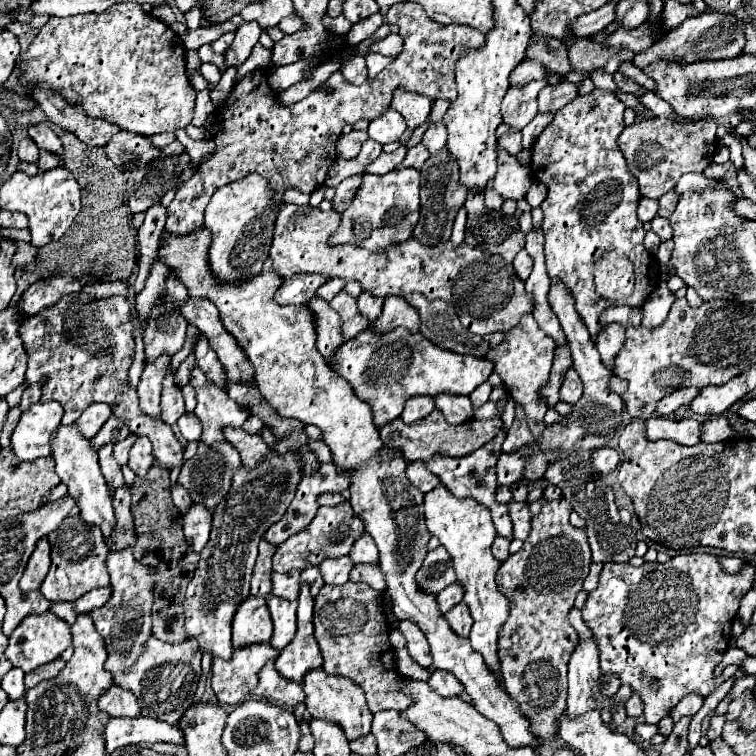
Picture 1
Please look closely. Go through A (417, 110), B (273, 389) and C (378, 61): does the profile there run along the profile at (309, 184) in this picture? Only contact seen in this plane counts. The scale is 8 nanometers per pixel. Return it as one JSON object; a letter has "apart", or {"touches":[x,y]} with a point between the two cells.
{"A":{"touches":[411,91]},"B":{"touches":[183,234]},"C":{"touches":[381,70]}}

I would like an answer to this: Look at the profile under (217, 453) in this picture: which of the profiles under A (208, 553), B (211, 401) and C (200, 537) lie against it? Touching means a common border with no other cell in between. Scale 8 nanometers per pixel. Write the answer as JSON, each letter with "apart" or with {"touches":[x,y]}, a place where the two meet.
{"A":{"touches":[228,489]},"B":{"touches":[211,443]},"C":{"touches":[204,505]}}

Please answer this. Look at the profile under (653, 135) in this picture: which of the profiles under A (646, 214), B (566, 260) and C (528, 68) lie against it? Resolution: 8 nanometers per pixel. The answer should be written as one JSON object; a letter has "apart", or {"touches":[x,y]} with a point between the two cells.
{"A":{"touches":[650,197]},"B":{"touches":[627,164]},"C":"apart"}

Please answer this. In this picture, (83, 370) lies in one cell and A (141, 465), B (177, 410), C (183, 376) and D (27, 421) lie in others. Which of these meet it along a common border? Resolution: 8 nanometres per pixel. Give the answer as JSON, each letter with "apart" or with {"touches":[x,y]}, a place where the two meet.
{"A":{"touches":[151,444]},"B":{"touches":[164,422]},"C":"apart","D":{"touches":[60,406]}}

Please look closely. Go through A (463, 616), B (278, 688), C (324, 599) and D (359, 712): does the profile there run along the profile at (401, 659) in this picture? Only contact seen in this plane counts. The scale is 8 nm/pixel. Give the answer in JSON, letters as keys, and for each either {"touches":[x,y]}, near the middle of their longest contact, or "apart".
{"A":"apart","B":"apart","C":{"touches":[396,665]},"D":"apart"}

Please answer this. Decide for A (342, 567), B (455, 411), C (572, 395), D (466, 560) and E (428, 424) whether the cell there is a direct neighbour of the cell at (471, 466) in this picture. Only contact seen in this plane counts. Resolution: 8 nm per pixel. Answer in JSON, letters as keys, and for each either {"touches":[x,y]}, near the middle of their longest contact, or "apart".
{"A":"apart","B":"apart","C":"apart","D":{"touches":[477,501]},"E":{"touches":[467,454]}}

